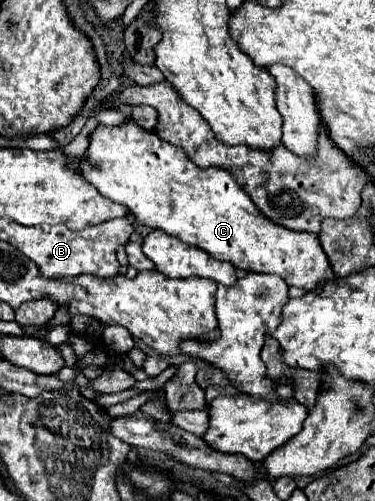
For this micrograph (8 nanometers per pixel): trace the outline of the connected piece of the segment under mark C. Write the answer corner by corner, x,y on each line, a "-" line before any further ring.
127,119
121,125
105,127
97,125
97,129
89,135
89,145
81,161
83,179
89,181
103,197
121,203
129,209
129,213
137,219
137,223
147,225
151,229
163,229
169,235
179,237
181,241
201,247
211,253
215,259
231,261
235,267
257,273
275,273
287,285
301,287
305,291
315,291
329,277
335,279
327,255
321,249
321,243
311,233
297,233
285,227
271,223
265,215
261,215
251,203
249,195
237,185
231,173
219,167
199,167
195,165
183,149
163,141
155,131
143,131
135,125
133,119

